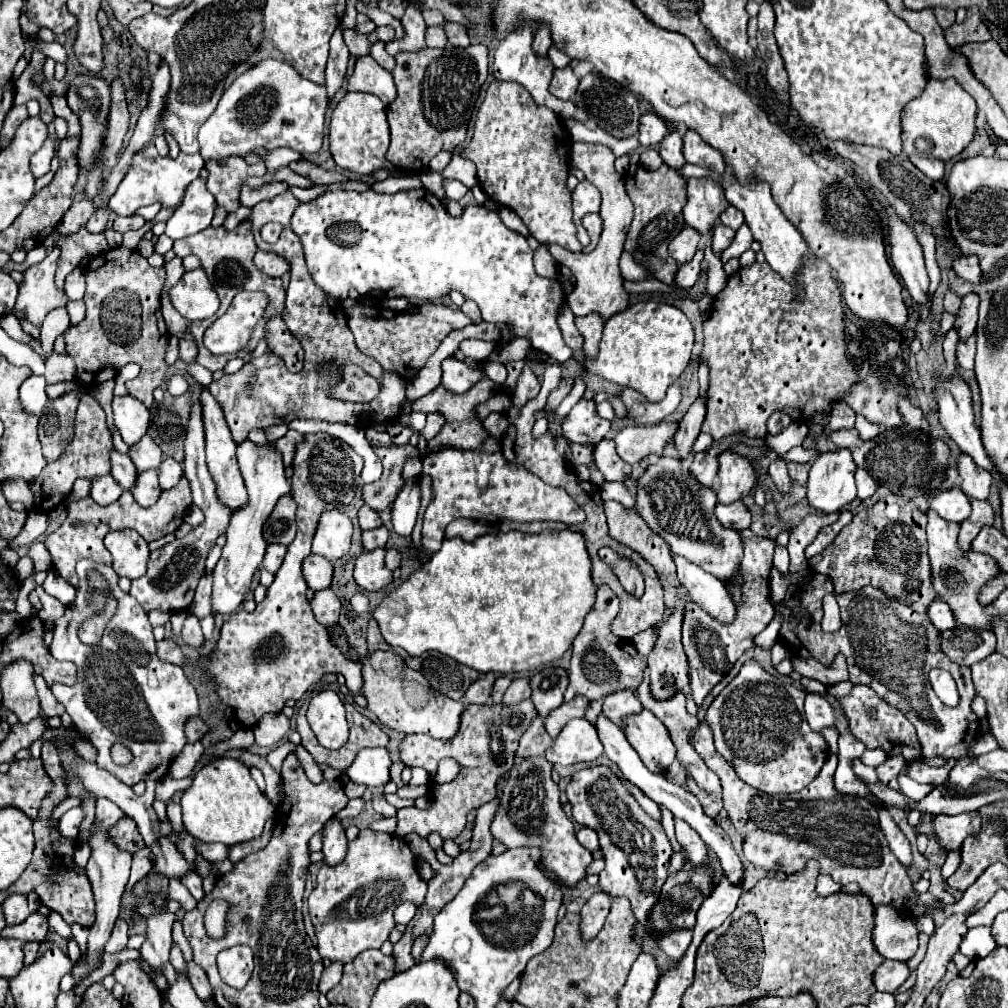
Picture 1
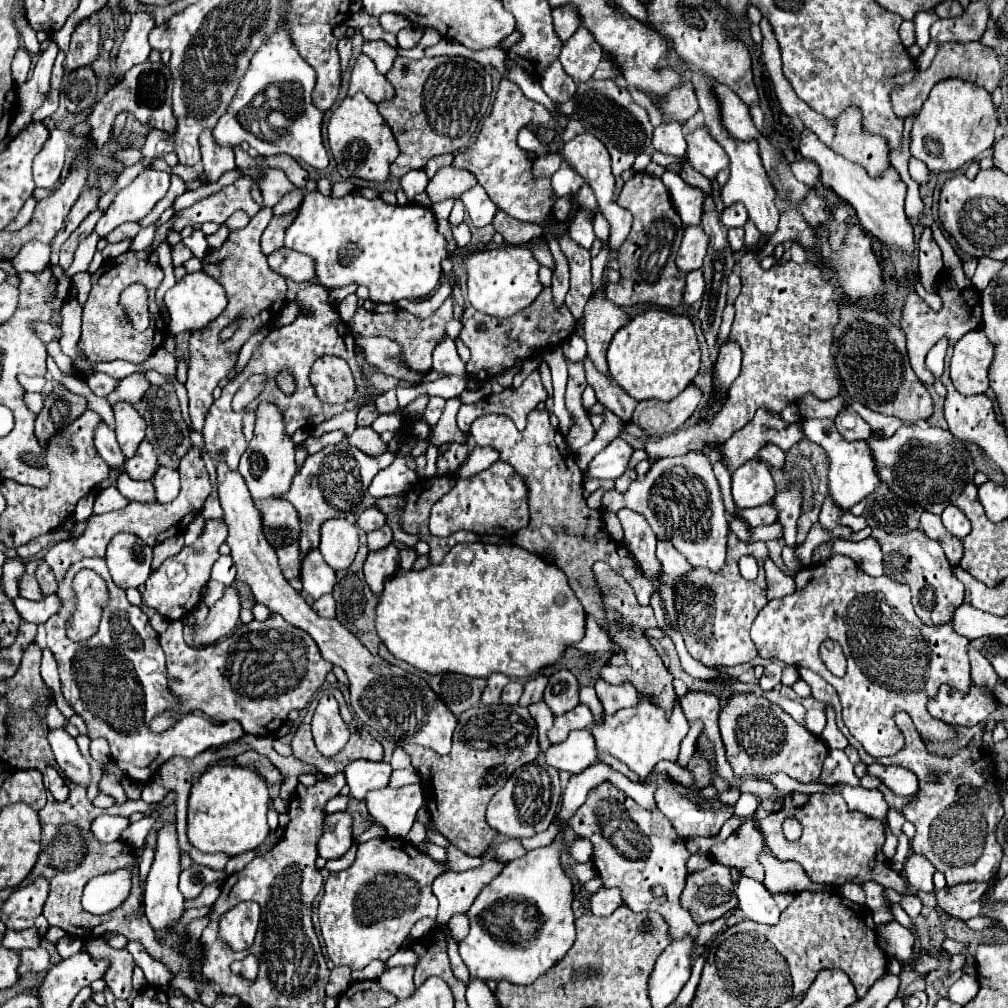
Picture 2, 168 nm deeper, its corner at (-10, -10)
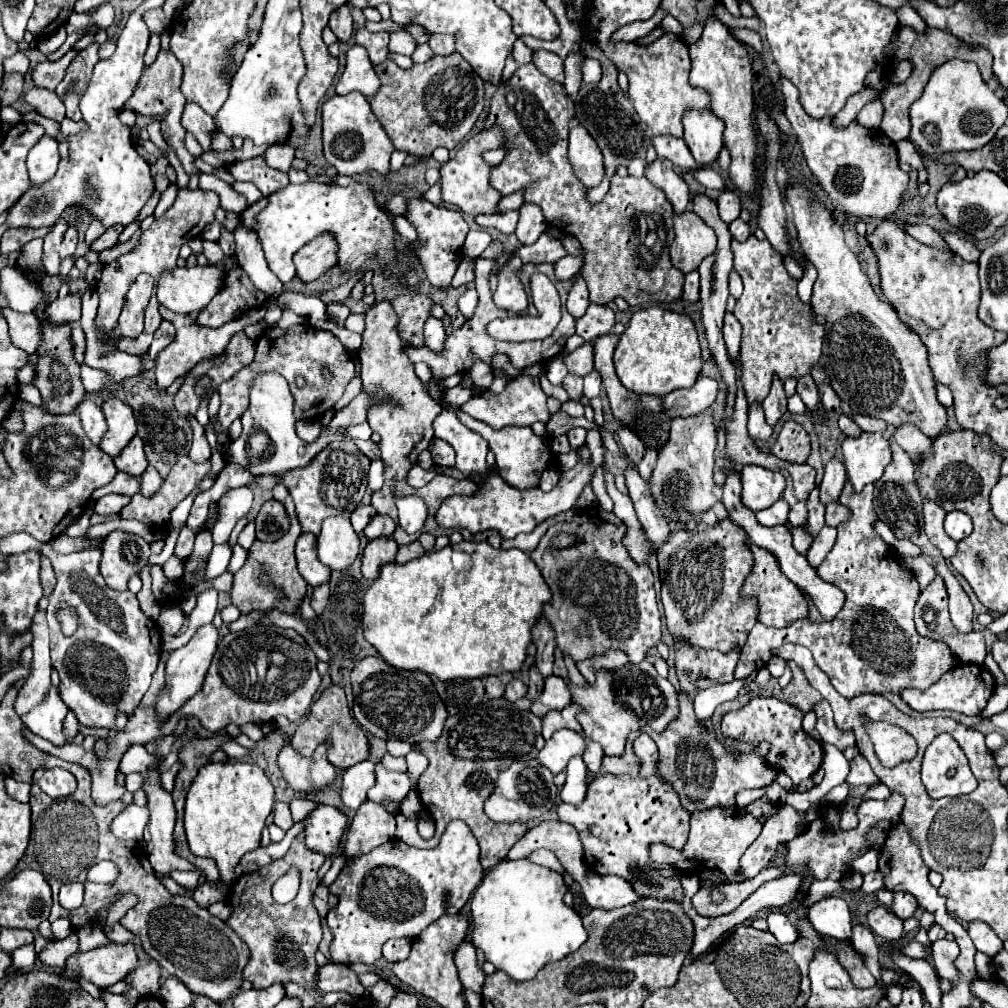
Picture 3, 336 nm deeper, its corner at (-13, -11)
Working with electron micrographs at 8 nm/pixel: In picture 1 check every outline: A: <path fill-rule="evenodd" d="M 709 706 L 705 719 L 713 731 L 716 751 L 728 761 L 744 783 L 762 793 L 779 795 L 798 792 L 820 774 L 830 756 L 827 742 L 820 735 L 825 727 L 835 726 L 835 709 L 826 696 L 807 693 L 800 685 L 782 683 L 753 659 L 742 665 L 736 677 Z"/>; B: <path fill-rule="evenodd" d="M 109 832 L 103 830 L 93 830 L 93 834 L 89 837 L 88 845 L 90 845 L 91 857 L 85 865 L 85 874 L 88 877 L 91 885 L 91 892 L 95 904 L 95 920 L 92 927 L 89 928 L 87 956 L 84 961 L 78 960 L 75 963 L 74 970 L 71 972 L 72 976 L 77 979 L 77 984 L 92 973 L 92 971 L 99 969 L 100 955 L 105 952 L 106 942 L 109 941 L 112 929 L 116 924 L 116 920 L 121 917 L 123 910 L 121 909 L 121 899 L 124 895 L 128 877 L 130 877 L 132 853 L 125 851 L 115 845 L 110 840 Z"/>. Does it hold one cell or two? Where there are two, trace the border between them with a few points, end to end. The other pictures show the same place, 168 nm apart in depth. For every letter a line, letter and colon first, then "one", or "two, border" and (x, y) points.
A: two, border (807, 693), (803, 705), (805, 721), (813, 730), (819, 733)
B: one

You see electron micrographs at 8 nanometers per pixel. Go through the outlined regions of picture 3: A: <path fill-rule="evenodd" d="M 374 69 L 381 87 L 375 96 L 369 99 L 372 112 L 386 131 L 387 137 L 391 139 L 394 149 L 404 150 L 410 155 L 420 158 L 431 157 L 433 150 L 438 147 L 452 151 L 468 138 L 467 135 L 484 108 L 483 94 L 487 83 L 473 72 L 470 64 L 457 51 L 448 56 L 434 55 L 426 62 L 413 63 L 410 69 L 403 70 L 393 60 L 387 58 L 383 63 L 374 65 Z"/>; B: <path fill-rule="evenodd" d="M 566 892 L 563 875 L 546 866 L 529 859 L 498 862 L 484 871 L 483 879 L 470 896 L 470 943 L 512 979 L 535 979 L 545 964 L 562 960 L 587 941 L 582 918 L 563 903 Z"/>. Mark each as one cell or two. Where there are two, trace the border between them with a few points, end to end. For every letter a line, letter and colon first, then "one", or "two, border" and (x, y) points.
A: one
B: one

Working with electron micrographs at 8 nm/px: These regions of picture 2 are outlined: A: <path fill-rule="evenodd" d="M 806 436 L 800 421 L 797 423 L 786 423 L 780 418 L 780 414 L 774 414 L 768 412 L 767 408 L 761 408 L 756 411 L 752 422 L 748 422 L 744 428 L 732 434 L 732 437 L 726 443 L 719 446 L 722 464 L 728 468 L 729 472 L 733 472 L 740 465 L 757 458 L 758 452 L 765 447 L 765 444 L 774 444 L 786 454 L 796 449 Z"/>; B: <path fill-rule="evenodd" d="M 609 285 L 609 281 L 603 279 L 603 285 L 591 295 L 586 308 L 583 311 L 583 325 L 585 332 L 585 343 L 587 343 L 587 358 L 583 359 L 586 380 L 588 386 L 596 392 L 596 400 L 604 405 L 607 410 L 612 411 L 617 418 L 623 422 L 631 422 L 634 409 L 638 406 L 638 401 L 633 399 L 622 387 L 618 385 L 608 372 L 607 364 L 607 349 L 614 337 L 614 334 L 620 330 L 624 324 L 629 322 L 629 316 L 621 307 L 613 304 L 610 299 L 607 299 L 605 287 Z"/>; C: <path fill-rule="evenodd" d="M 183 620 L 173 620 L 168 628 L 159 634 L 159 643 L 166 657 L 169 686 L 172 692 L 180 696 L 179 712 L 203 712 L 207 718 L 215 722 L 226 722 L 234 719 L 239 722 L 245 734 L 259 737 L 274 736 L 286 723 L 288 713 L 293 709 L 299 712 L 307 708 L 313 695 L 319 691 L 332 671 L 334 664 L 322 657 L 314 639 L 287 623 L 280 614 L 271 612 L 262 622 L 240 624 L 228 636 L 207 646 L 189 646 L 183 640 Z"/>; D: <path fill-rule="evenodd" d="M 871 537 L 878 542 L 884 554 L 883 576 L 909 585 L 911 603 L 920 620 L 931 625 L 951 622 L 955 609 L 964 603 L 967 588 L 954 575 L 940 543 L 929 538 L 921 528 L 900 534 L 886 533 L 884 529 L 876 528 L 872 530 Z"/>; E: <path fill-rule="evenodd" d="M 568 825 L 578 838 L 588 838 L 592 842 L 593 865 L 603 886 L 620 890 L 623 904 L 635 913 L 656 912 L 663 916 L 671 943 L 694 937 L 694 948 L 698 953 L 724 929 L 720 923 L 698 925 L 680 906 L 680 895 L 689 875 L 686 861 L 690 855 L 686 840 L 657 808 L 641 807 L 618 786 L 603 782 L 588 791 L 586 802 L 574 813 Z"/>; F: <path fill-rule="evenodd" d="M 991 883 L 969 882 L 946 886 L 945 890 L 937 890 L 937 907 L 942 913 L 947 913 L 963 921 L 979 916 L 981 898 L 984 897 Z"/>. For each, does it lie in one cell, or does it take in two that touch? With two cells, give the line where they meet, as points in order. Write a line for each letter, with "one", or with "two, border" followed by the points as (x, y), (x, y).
A: one
B: two, border (587, 358), (598, 369), (608, 374)
C: one
D: one
E: one
F: one

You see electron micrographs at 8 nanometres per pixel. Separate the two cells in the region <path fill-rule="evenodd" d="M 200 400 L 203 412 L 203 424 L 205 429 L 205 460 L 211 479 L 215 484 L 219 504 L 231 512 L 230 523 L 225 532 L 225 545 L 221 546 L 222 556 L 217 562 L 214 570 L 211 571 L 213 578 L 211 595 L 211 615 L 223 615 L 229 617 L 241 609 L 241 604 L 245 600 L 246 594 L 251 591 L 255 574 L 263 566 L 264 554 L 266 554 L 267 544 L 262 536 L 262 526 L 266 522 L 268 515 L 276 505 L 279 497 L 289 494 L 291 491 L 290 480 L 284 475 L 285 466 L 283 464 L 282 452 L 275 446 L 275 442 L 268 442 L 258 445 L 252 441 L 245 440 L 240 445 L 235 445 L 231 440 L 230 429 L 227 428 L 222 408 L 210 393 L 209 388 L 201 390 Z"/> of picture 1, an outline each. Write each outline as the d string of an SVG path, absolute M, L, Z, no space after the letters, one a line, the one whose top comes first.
M209 388L201 390L200 400L203 412L203 424L205 429L205 460L211 479L215 484L219 504L231 513L237 512L240 508L245 508L249 504L248 492L243 485L243 479L239 474L239 465L237 463L237 445L231 440L230 429L227 428L225 417L223 417L222 408L210 393Z
M245 440L237 445L236 456L239 474L248 492L249 504L231 513L230 523L225 532L225 545L221 546L222 556L210 573L213 578L211 595L211 615L213 616L229 617L230 614L241 609L246 594L251 591L256 572L263 566L267 544L262 536L262 526L279 497L291 491L290 480L287 480L284 475L282 452L276 448L275 442L258 445Z

